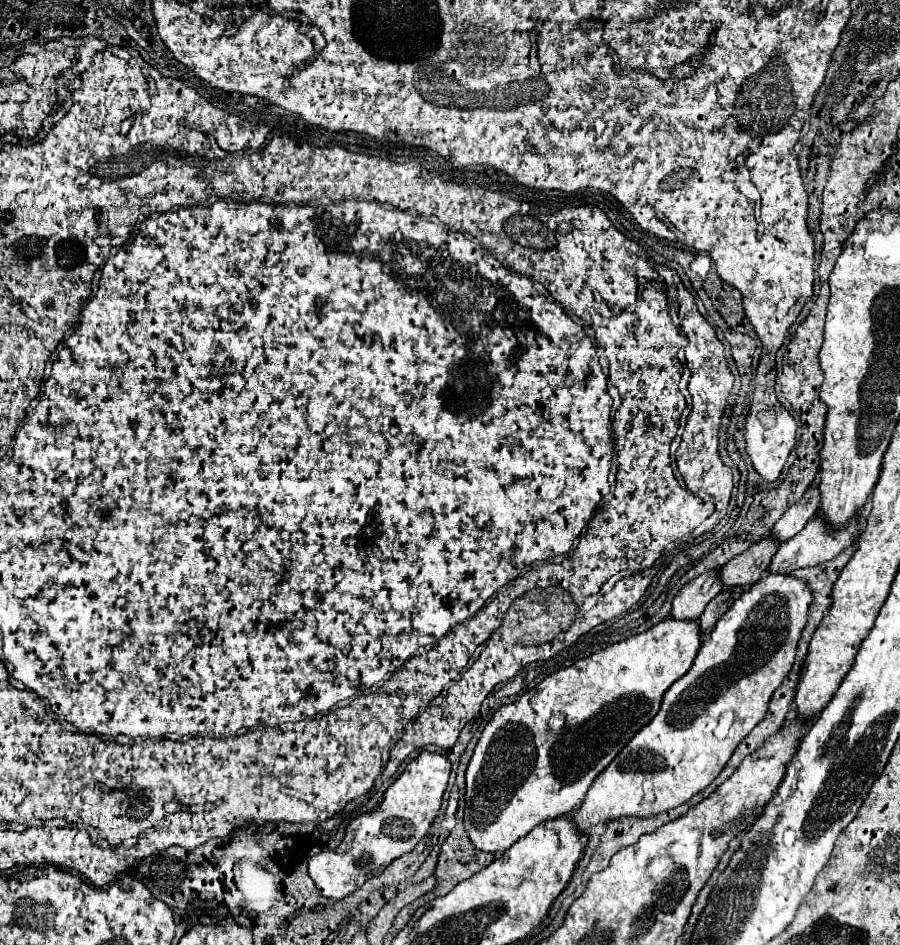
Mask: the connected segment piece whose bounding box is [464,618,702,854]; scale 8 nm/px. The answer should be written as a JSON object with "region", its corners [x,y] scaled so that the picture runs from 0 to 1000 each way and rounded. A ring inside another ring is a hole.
{"region":[[[740,654],[720,669],[684,679],[631,707],[622,707],[573,743],[556,747],[536,772],[518,815],[516,876],[524,893],[544,904],[560,902],[596,874],[638,859],[649,849],[660,823],[729,758],[738,732],[767,709],[778,681],[776,658]]]}

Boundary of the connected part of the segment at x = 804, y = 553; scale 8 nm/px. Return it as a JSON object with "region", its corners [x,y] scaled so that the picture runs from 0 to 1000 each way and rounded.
{"region":[[[904,546],[904,548],[896,554],[896,559],[893,559],[891,563],[887,563],[887,565],[884,565],[882,569],[878,569],[876,574],[869,574],[869,576],[867,576],[864,584],[860,586],[860,590],[858,590],[856,599],[853,599],[853,605],[858,605],[858,607],[878,607],[878,605],[882,605],[882,603],[887,603],[887,601],[909,599],[909,597],[913,597],[913,595],[920,595],[920,593],[929,590],[940,578],[947,576],[947,565],[951,563],[951,559],[953,559],[953,548],[949,548],[949,550],[944,552],[944,557],[933,563],[933,561],[922,561],[909,546]]]}

